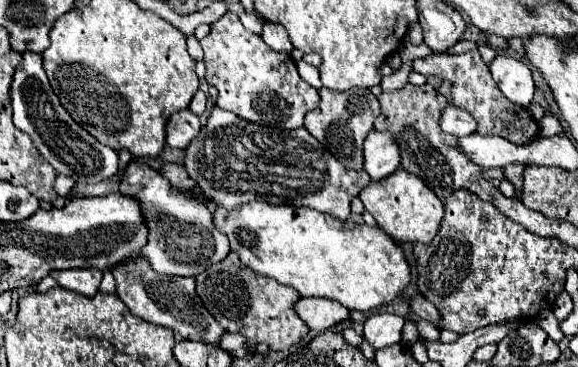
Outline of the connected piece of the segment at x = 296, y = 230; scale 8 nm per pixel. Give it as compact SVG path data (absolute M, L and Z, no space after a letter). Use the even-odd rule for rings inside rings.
M253 201L253 203L247 203L247 205L233 207L229 213L227 213L227 209L217 207L217 209L213 211L213 225L215 225L221 233L225 233L225 235L229 237L229 241L231 241L231 251L235 251L235 253L239 255L239 259L241 259L243 265L251 267L257 275L275 279L275 281L279 281L279 283L283 283L283 285L289 285L289 287L297 289L301 297L325 297L325 299L339 301L339 303L345 305L347 309L355 309L355 311L367 313L367 311L371 311L371 309L377 309L377 307L381 307L381 305L391 303L391 301L409 285L409 281L411 281L409 263L405 261L405 255L403 255L401 247L399 247L383 229L379 229L379 227L367 227L365 223L363 223L363 225L349 225L347 221L341 221L341 219L337 219L337 217L333 217L333 215L321 213L321 211L317 211L317 209L293 207L293 205L277 205L277 207L275 207L275 205L269 205L269 203L263 203L263 201Z

